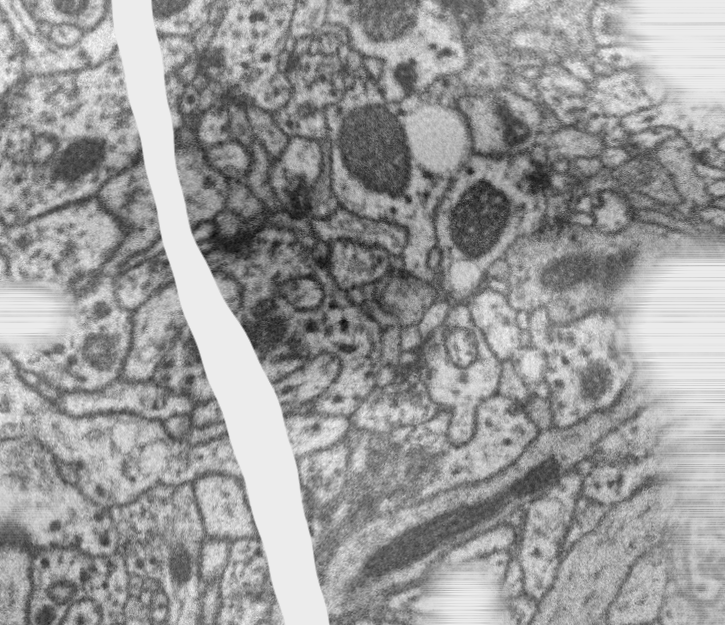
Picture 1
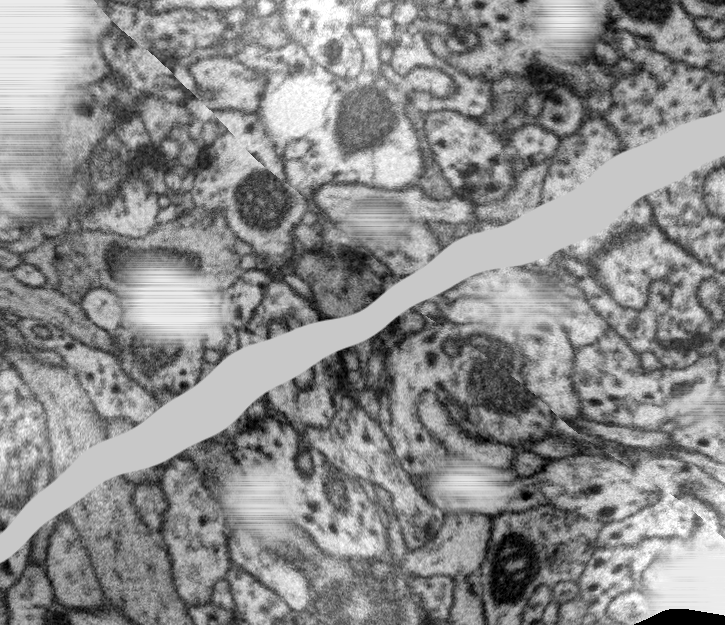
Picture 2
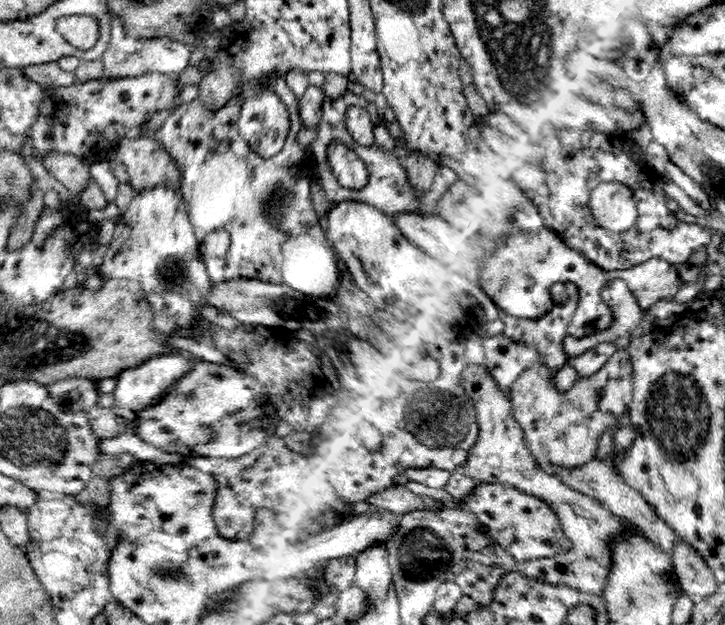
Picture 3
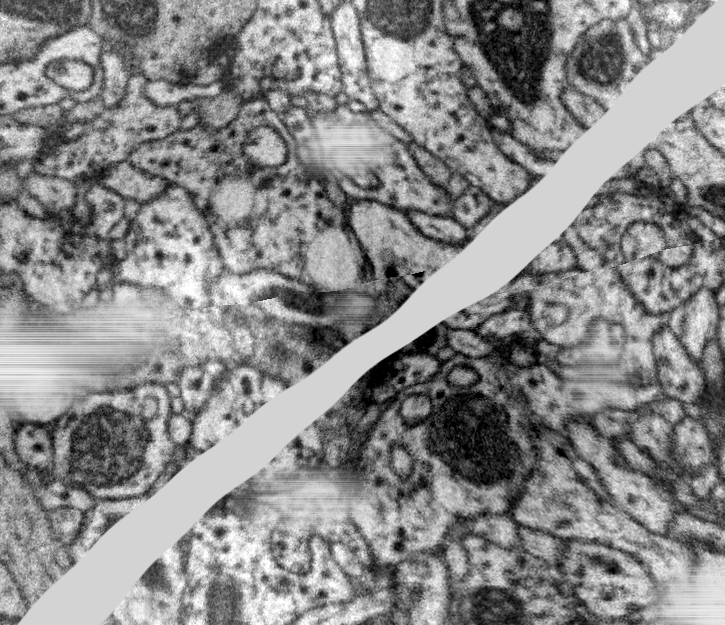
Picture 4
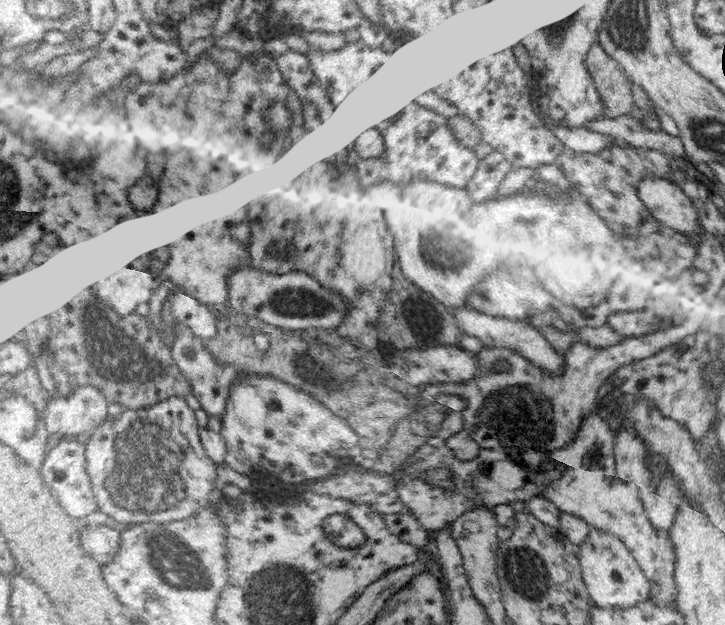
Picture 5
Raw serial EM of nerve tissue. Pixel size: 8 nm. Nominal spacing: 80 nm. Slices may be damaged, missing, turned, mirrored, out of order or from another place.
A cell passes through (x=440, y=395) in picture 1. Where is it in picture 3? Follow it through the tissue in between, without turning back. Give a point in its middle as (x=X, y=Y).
(x=217, y=417)

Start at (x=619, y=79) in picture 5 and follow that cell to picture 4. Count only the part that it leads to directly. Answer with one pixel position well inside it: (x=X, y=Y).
(x=587, y=110)

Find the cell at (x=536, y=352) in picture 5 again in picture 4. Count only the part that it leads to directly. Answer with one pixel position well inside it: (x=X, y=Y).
(x=466, y=340)

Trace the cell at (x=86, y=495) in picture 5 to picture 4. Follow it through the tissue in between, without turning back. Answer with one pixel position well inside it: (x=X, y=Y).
(x=35, y=446)

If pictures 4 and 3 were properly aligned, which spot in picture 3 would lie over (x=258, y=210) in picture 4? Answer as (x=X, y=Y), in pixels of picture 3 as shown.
(x=236, y=211)

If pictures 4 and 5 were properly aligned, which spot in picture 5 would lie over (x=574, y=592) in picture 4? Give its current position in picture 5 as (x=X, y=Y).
(x=582, y=570)

